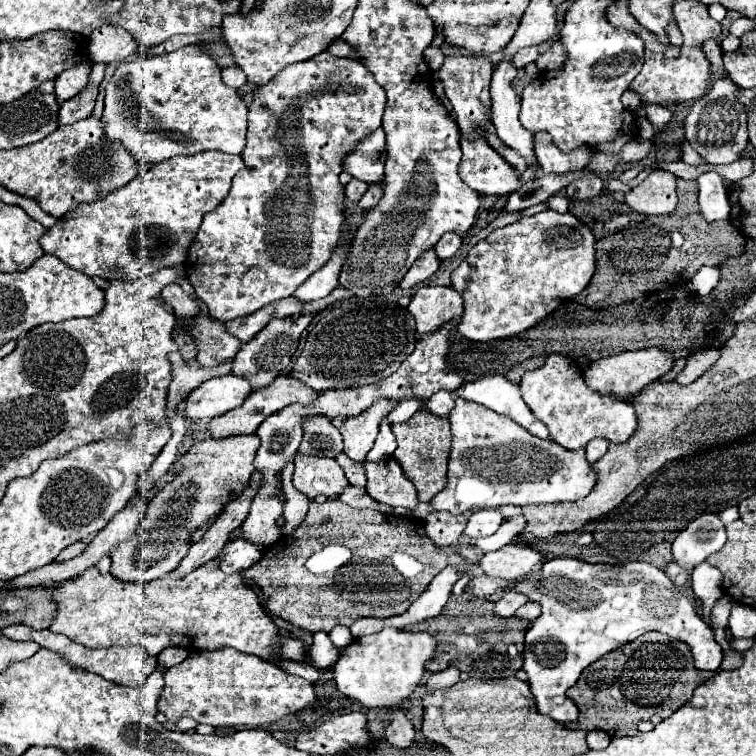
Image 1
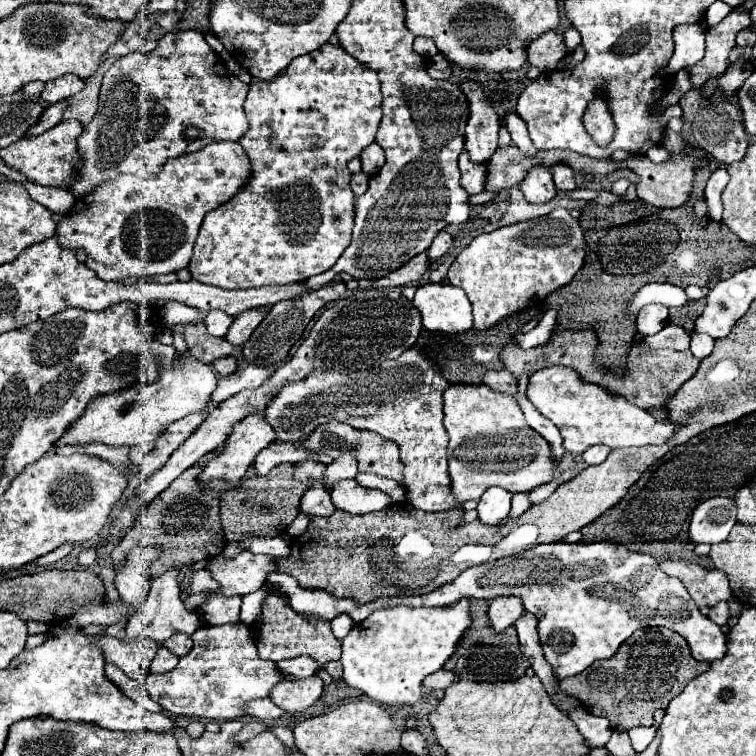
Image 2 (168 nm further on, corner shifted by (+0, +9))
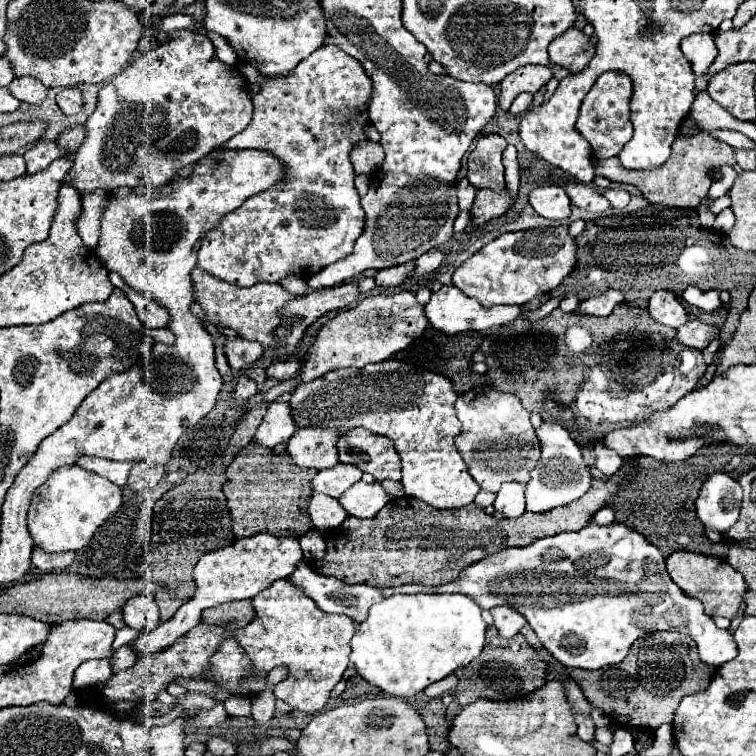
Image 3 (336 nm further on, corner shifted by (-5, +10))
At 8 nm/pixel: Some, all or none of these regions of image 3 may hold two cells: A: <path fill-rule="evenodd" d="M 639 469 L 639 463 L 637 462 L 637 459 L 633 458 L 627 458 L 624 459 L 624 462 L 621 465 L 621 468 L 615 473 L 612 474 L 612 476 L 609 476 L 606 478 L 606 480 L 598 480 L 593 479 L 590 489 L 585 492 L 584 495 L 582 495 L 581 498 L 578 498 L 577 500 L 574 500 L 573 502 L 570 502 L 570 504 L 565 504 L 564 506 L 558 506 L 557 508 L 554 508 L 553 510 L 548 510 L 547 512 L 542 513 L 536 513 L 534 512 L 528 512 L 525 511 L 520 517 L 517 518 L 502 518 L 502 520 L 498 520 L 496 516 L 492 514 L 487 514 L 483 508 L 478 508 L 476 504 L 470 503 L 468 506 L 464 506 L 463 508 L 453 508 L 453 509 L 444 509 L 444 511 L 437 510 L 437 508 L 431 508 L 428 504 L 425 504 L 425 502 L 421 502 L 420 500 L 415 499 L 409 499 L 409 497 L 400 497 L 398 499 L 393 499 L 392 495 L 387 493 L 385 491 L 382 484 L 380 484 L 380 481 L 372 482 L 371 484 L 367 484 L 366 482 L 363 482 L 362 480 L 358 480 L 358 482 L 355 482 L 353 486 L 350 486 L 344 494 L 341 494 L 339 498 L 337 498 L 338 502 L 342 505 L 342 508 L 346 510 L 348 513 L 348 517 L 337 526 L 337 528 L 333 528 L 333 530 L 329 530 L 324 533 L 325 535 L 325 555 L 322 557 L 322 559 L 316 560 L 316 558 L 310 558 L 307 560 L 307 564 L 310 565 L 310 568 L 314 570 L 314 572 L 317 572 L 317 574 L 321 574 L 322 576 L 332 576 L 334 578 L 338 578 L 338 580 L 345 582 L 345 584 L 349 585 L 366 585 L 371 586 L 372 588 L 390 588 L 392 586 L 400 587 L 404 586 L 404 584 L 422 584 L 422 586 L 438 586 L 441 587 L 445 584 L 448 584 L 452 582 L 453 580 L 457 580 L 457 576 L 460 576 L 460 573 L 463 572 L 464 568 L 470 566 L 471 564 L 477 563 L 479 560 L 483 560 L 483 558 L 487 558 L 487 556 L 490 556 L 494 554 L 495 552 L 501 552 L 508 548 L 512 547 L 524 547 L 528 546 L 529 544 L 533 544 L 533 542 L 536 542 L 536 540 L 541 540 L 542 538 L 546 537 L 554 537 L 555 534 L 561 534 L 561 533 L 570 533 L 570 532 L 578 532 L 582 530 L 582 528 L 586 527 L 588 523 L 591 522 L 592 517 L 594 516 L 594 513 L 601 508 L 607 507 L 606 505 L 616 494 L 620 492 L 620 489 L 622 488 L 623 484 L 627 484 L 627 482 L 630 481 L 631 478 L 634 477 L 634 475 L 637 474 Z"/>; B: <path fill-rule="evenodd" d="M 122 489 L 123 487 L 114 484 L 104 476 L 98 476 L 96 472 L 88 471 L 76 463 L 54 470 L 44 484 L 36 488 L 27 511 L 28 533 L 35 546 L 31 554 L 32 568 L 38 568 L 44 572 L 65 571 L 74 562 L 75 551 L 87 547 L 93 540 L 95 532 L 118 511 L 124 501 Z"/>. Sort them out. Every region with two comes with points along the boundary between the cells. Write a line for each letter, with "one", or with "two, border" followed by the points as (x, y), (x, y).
A: two, border (392, 498), (372, 517), (361, 518), (348, 515)
B: two, border (35, 547), (49, 552), (74, 551)

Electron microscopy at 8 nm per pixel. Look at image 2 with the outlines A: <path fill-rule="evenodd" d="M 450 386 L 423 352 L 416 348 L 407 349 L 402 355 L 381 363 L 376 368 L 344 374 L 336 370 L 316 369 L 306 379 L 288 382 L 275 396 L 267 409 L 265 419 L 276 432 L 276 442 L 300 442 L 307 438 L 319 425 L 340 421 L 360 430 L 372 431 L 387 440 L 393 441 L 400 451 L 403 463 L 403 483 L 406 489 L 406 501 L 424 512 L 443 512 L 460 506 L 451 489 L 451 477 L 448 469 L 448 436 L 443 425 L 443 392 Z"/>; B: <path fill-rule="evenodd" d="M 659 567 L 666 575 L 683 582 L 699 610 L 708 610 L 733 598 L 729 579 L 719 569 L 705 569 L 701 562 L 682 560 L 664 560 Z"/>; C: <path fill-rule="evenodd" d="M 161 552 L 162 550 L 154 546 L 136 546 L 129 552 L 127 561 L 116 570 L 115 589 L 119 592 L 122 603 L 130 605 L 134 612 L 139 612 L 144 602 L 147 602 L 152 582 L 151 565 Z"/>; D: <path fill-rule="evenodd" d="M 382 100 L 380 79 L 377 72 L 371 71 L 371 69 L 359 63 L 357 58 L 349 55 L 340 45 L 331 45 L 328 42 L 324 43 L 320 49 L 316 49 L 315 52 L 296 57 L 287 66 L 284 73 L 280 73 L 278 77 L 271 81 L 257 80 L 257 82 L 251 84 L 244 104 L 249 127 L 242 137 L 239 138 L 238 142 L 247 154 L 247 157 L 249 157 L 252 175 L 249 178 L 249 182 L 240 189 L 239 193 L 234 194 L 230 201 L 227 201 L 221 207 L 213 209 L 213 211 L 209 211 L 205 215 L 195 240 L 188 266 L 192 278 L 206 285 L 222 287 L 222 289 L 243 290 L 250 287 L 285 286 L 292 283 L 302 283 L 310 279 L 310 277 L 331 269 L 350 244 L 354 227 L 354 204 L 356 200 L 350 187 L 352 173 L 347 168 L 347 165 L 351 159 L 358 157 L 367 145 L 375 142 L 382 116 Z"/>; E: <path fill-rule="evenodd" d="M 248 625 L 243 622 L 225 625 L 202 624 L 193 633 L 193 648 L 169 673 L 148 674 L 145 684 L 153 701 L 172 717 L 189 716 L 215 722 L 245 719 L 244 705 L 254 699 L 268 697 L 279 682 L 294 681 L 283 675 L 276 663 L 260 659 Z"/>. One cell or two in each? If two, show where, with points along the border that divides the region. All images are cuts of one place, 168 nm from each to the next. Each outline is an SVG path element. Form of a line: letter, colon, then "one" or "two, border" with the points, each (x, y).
A: one
B: one
C: one
D: one
E: one

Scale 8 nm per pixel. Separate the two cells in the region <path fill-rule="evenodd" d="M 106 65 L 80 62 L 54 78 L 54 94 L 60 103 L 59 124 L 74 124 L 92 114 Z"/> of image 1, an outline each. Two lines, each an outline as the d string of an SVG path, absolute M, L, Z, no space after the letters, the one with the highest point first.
M92 61L80 62L79 65L65 70L59 77L54 78L54 94L57 95L59 103L70 100L85 89L93 65Z
M94 63L85 89L70 100L60 102L58 121L61 126L74 124L74 122L84 120L84 118L92 114L98 96L98 88L105 72L105 64Z

